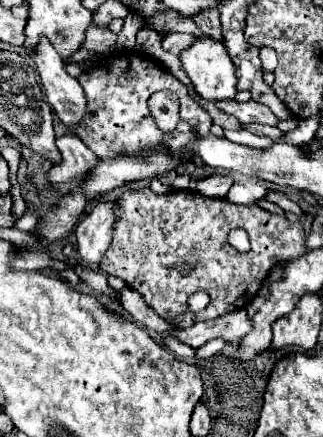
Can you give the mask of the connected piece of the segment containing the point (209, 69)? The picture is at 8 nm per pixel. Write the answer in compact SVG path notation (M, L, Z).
M200 35L194 37L194 43L180 51L180 61L182 61L182 69L186 71L186 75L190 77L190 81L194 83L196 91L202 95L202 99L206 101L216 101L216 99L234 99L236 95L236 75L234 75L234 65L232 59L228 57L228 51L224 49L222 41L216 41L208 35Z

